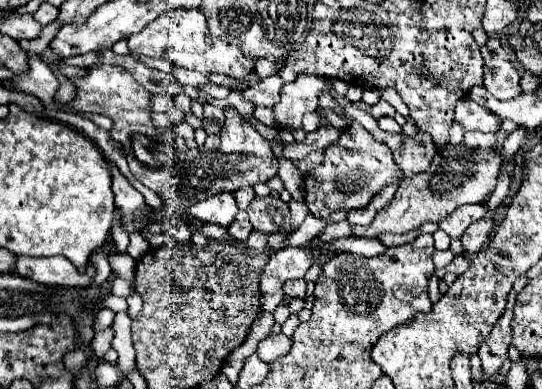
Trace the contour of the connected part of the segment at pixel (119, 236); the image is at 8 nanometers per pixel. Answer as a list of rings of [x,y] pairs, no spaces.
[[[115,210],[115,214],[113,214],[113,228],[111,228],[111,232],[113,232],[113,240],[115,240],[115,246],[117,246],[117,252],[119,254],[127,254],[129,234],[121,226],[121,214],[119,214],[119,210]]]

